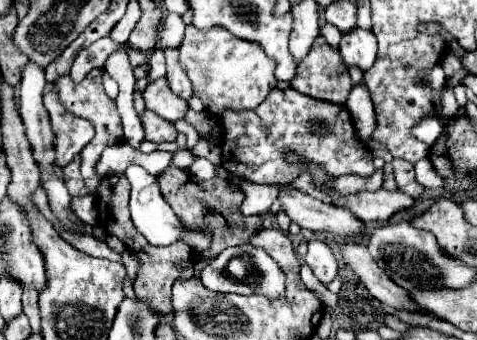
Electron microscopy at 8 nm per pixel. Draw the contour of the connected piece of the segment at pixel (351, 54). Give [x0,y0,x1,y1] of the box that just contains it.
[339,27,377,71]

